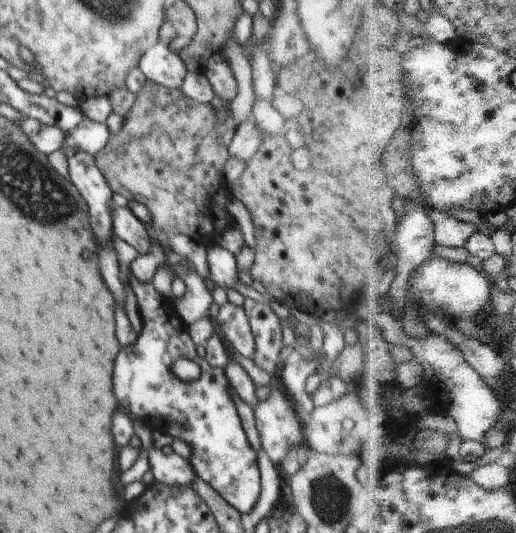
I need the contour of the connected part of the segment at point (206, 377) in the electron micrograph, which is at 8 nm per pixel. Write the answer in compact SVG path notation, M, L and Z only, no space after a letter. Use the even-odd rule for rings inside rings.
M131 271L128 274L128 285L136 295L138 313L142 321L142 330L137 343L129 349L121 349L115 359L113 371L113 393L117 397L117 405L125 407L129 413L137 415L148 427L171 437L182 439L191 447L190 463L195 473L205 483L209 484L231 507L235 507L242 515L253 511L257 499L261 495L261 475L257 463L257 451L249 445L249 439L242 427L232 395L229 393L228 379L224 368L218 368L207 363L196 351L196 345L191 339L189 325L179 317L174 301L163 297L153 287L152 281L141 283ZM178 359L191 359L201 367L201 375L192 381L179 379L172 371L172 365Z

